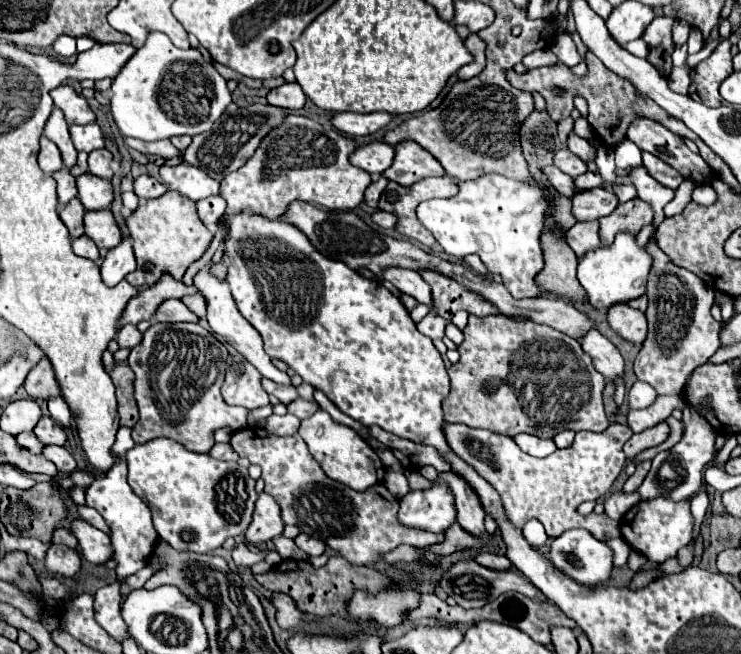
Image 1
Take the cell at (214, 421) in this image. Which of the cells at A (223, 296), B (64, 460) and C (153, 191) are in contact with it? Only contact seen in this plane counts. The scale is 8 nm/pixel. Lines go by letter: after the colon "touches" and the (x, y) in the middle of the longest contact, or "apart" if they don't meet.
A: touches (218, 336)
B: apart
C: apart

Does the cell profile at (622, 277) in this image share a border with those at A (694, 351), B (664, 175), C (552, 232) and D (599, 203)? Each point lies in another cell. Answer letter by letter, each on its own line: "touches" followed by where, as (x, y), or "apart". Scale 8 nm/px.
A: touches (649, 269)
B: apart
C: touches (580, 282)
D: apart

